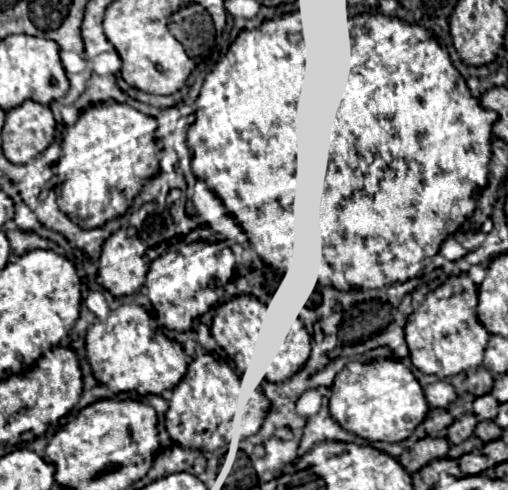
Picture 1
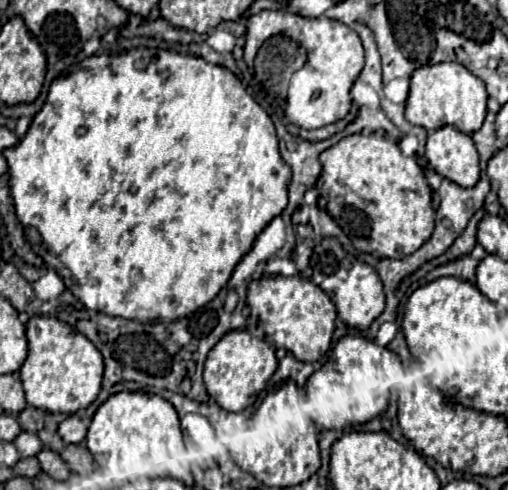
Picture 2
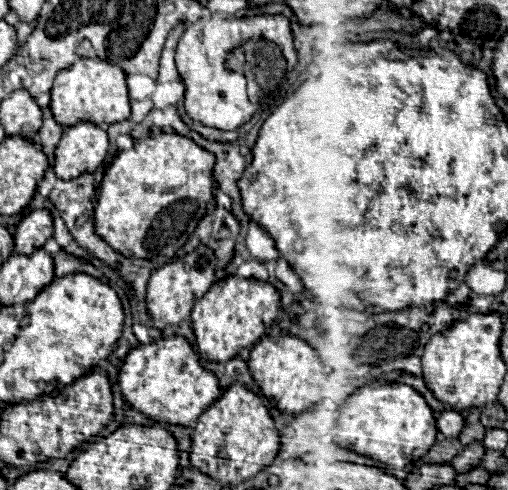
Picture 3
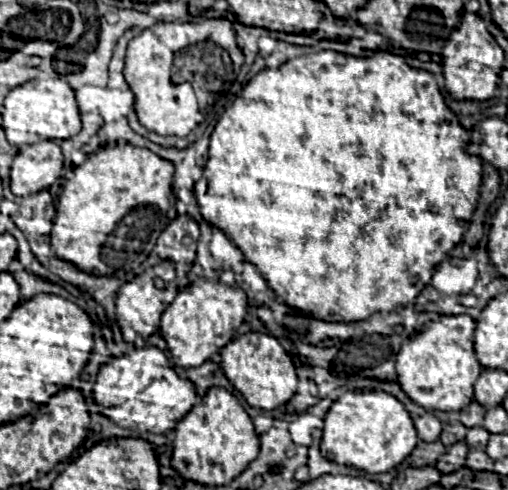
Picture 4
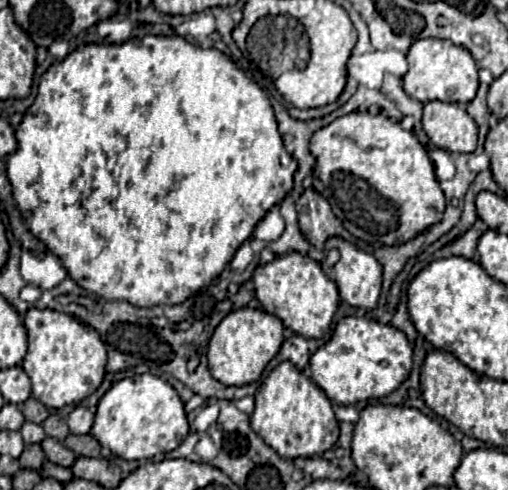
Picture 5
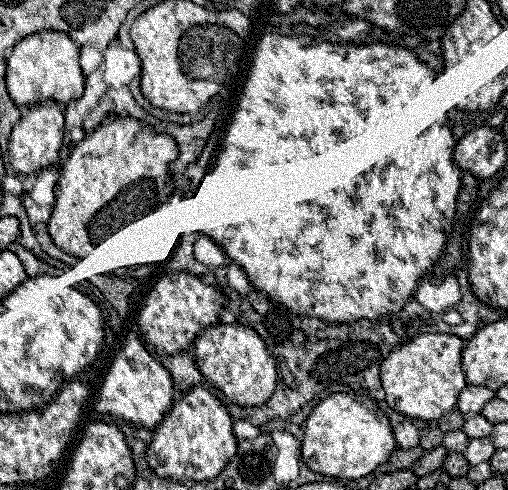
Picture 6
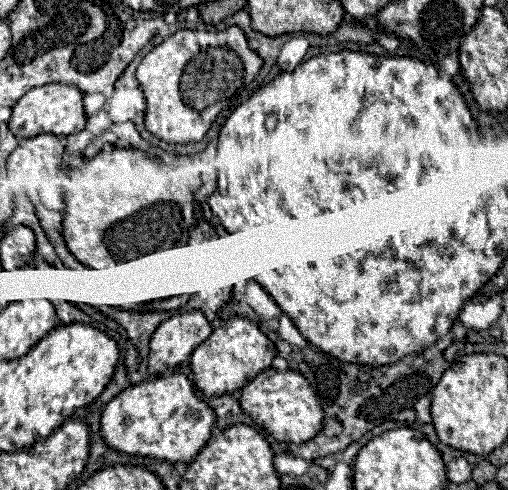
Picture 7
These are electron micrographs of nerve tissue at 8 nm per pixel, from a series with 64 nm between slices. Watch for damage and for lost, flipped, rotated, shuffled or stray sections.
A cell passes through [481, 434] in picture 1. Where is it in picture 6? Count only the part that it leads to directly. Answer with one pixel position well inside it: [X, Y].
[454, 462]

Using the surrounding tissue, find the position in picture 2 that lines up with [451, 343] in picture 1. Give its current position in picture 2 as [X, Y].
[55, 377]

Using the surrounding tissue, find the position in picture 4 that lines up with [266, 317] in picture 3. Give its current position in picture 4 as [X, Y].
[236, 316]

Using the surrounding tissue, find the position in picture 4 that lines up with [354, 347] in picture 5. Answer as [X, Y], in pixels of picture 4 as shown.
[148, 380]

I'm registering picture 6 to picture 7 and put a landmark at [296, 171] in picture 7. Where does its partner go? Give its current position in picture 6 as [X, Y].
[262, 142]

